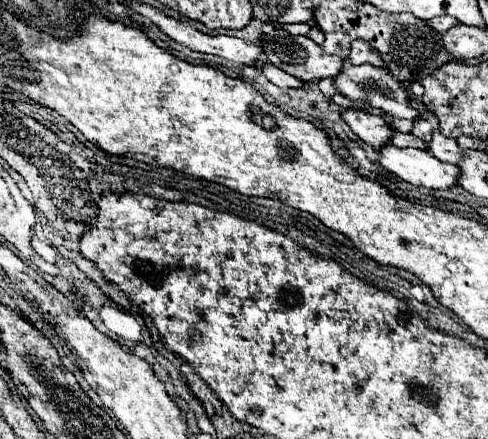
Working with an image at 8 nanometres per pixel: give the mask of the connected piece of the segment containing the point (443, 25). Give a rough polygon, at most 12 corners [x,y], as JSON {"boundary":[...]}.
{"boundary":[[452,16],[432,18],[430,24],[438,32],[446,32],[452,26],[458,26]]}

